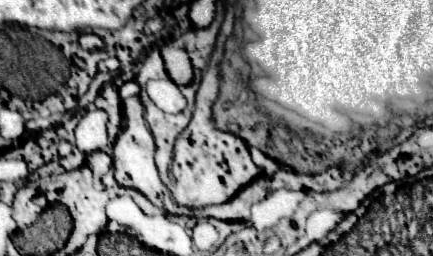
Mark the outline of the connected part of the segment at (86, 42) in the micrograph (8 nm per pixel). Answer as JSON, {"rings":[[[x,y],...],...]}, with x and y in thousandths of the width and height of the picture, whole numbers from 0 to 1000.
{"rings":[[[189,129],[180,160],[185,160],[185,184],[203,191],[203,199],[231,199],[240,184],[236,152],[226,137],[217,137],[217,129]]]}

